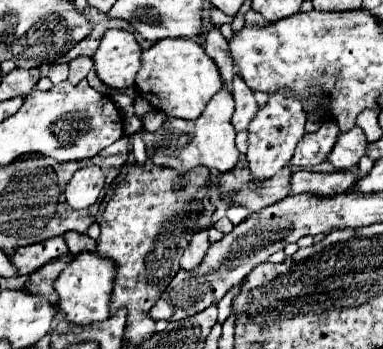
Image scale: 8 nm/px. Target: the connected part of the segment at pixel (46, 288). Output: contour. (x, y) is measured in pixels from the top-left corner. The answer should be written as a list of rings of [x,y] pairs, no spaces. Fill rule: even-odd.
[[[68,253],[66,257],[58,259],[58,261],[48,261],[46,265],[42,265],[42,269],[36,269],[32,275],[30,275],[30,281],[26,285],[26,289],[30,293],[40,293],[44,295],[52,305],[58,303],[58,293],[54,291],[54,281],[56,277],[64,271],[64,267],[74,259],[72,253]]]

